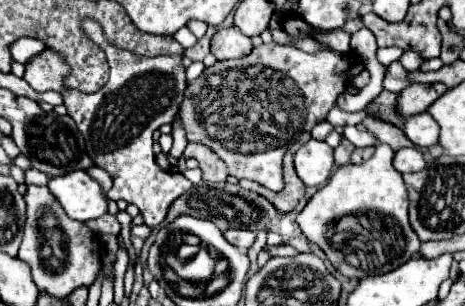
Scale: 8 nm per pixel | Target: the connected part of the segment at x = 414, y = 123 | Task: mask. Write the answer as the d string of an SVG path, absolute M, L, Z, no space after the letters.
M422 112L422 114L410 116L406 120L404 134L414 142L414 146L430 148L430 146L438 144L440 126L436 126L436 122L432 122L432 116L428 112Z

